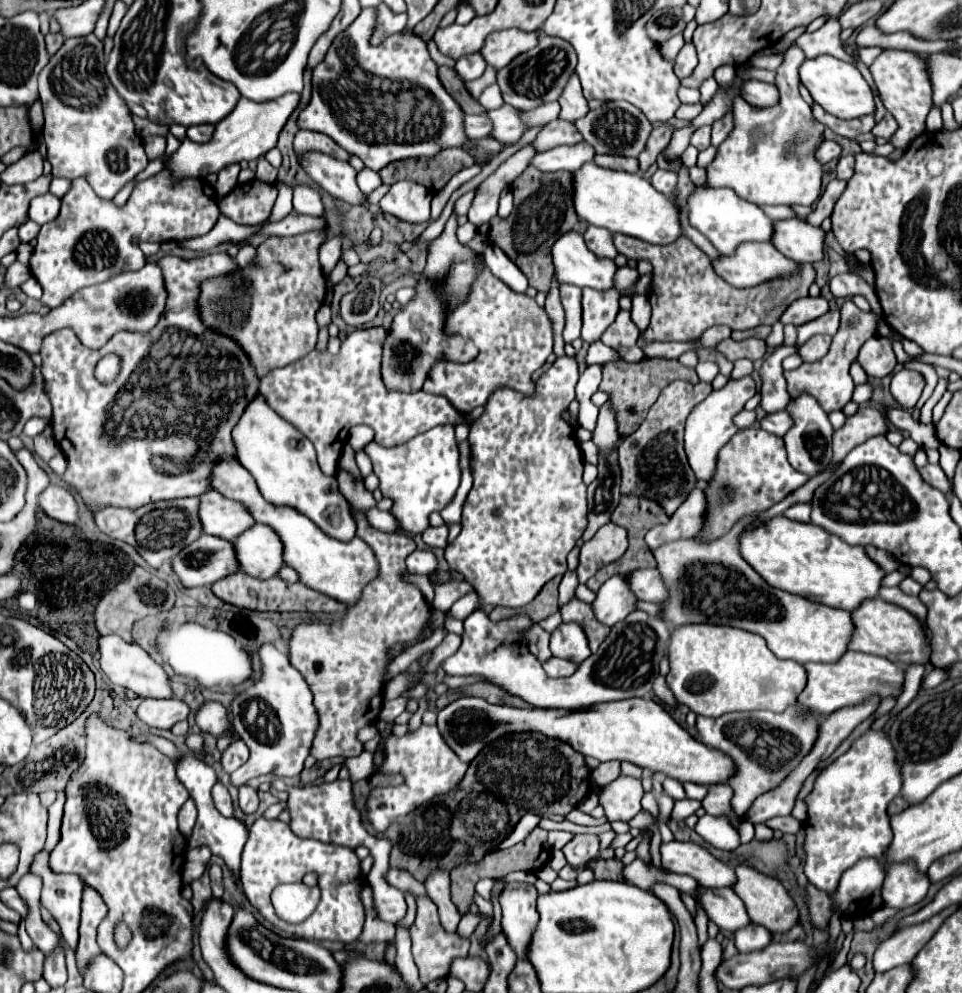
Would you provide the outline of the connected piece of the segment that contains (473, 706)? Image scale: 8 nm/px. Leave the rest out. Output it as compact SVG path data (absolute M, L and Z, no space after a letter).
M459 697L457 701L449 703L445 709L437 713L437 729L445 743L457 753L457 757L463 763L471 763L475 755L485 747L485 743L491 743L503 735L509 733L543 733L551 739L563 739L575 751L581 755L591 755L597 761L629 761L635 763L643 769L649 771L661 771L667 777L675 777L677 781L693 781L693 783L703 783L703 785L713 785L727 781L733 773L735 767L731 767L731 759L723 755L717 749L711 749L703 745L701 741L695 741L681 725L677 725L671 715L655 701L651 699L623 699L623 701L611 701L611 703L599 703L589 709L579 709L579 711L563 711L563 709L519 709L519 707L509 707L509 705L491 705L481 697Z

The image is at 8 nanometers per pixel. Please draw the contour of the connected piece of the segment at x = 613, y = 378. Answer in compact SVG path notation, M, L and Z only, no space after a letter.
M645 359L641 363L627 363L627 361L603 363L603 381L599 389L611 393L609 401L613 403L617 413L619 433L624 436L634 433L645 419L649 407L657 401L661 389L665 389L675 379L695 381L695 383L699 381L695 369L683 367L677 359Z

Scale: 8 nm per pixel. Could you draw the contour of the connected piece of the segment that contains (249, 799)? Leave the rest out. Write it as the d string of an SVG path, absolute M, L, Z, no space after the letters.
M239 787L239 807L245 815L251 815L257 811L259 807L259 797L257 797L257 791L251 789L251 787Z

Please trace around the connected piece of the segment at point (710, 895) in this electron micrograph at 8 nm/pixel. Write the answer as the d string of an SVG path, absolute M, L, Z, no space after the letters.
M699 887L697 901L709 921L713 921L719 929L735 931L749 923L745 905L733 891L707 891L707 887Z

